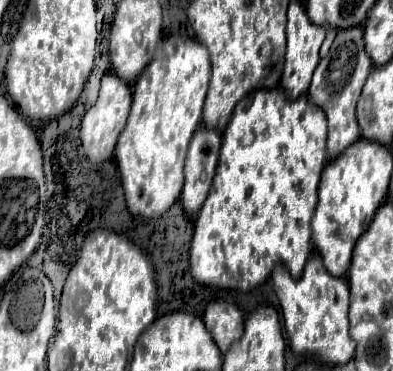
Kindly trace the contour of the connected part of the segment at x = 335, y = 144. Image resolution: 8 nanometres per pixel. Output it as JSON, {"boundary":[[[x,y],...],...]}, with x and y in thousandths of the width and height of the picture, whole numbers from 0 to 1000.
{"boundary":[[[898,73],[898,78],[858,84],[837,154],[827,154],[796,197],[796,218],[786,235],[786,267],[796,272],[796,283],[807,283],[832,310],[832,326],[837,326],[837,375],[832,375],[837,434],[858,429],[888,391],[919,375],[913,337],[903,321],[903,283],[908,283],[913,251],[944,186],[949,186],[949,170],[934,154],[929,121],[924,121],[924,78]]]}

